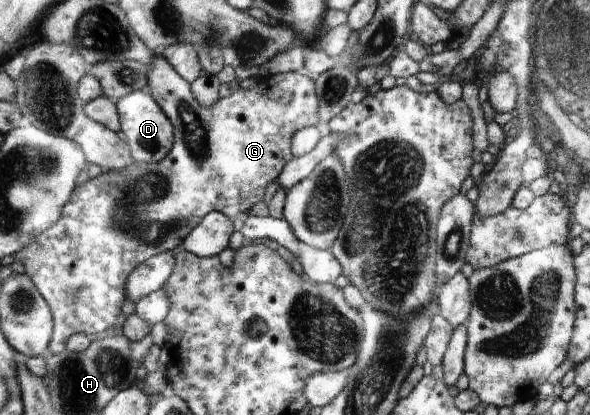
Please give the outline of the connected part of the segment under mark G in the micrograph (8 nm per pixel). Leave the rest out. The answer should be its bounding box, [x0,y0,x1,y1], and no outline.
[16,57,320,353]

